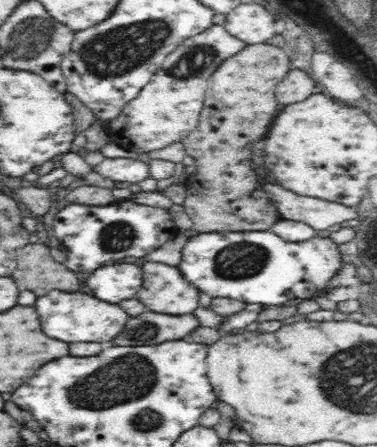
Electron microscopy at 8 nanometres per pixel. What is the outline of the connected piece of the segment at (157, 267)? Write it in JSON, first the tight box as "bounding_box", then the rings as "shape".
{"bounding_box":[138,262,198,314],"shape":[[[144,262],[144,288],[138,292],[138,300],[152,312],[162,314],[190,314],[198,308],[198,289],[188,288],[180,280],[180,270],[160,262]]]}

